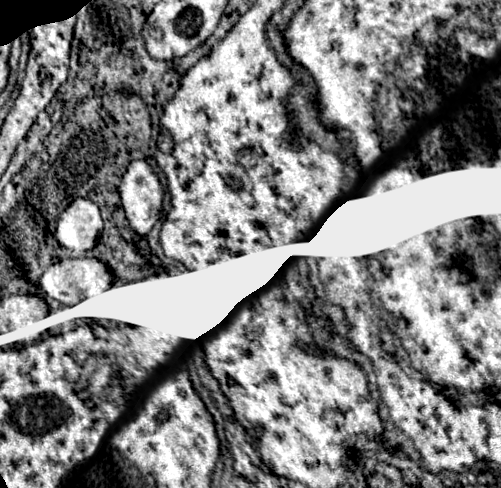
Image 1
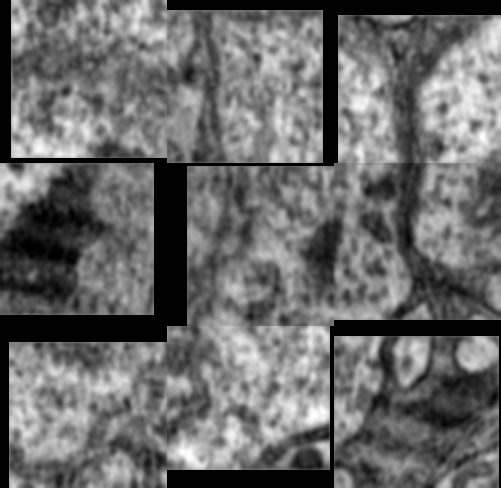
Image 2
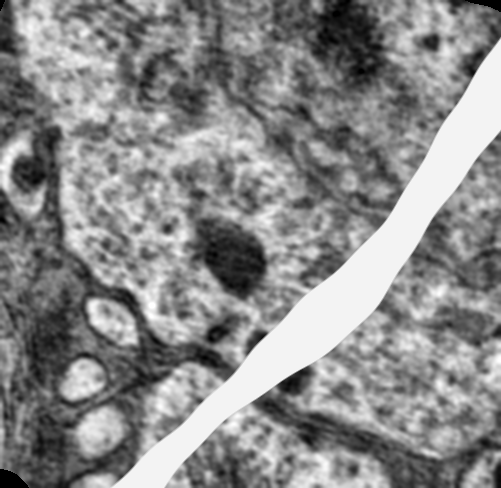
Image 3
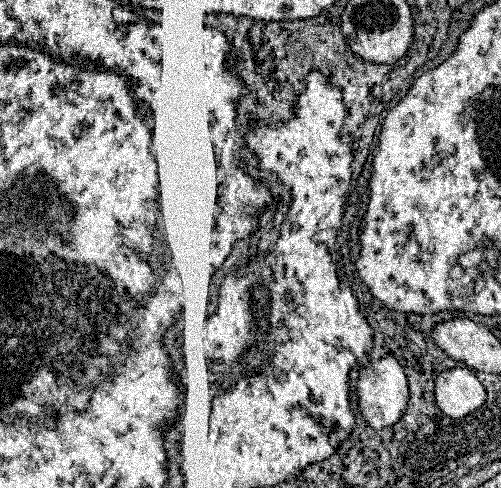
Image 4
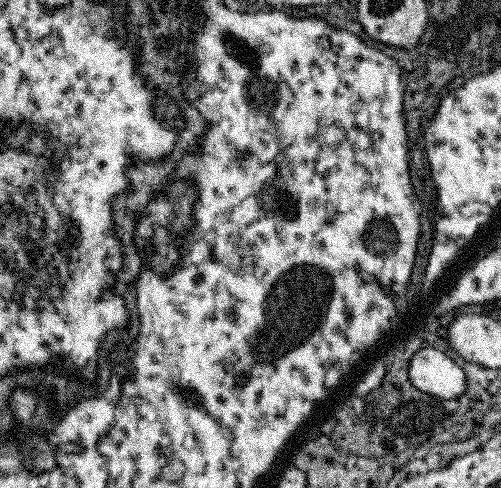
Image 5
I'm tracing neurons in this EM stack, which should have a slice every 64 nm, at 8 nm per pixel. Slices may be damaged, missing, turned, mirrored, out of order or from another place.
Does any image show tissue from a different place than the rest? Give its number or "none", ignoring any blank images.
none

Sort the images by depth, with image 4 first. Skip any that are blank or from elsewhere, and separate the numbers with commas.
4, 1, 2, 3, 5

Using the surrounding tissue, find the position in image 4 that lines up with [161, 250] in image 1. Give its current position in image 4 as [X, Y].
[377, 332]

